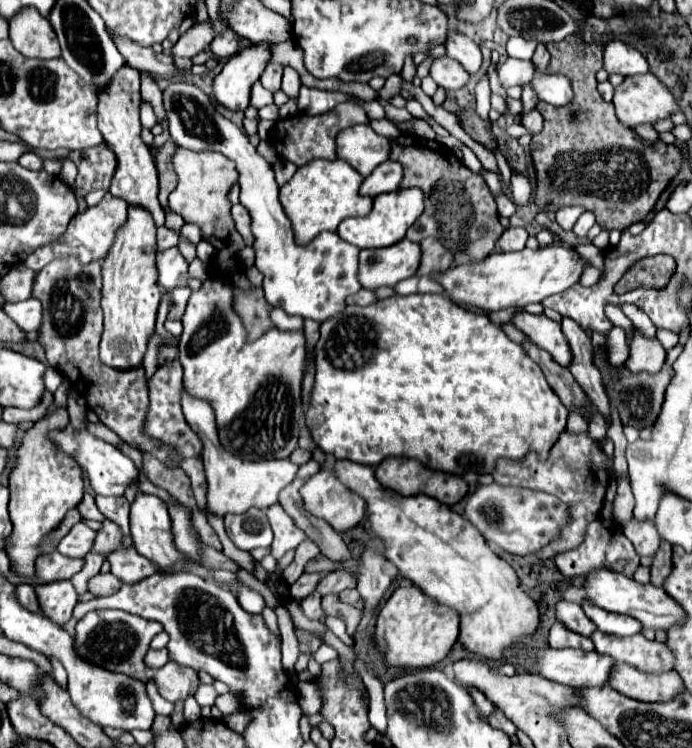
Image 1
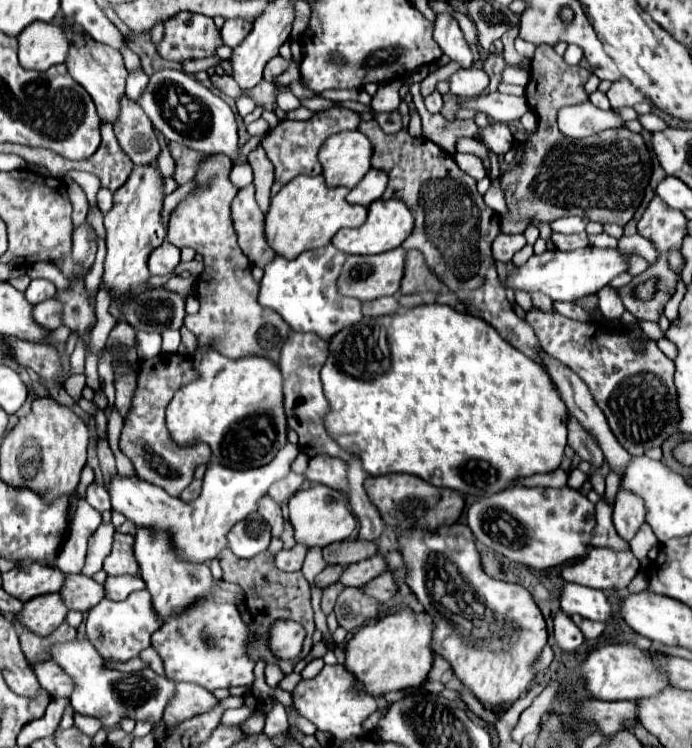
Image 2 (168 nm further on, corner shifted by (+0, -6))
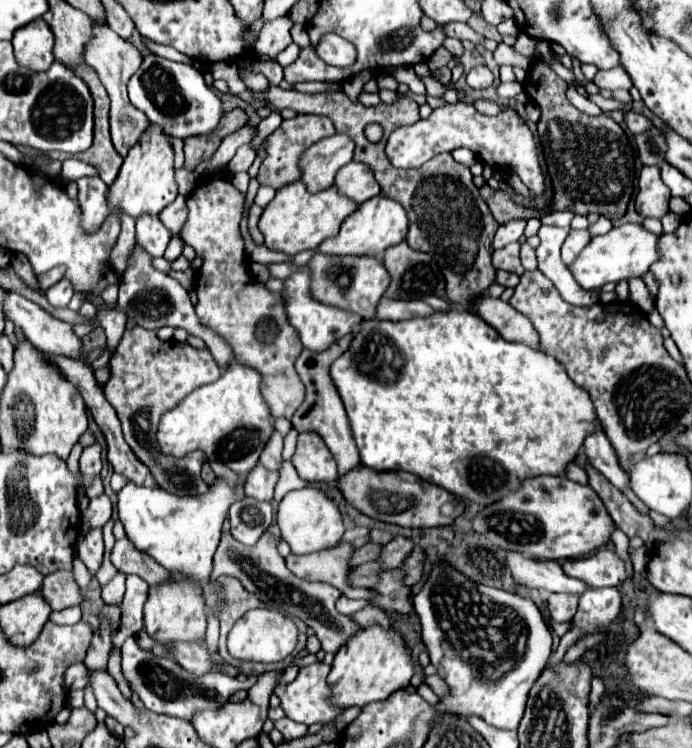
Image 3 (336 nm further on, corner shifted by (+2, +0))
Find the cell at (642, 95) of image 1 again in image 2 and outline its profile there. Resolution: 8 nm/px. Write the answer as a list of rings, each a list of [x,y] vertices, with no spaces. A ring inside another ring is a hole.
[[[620,77],[618,81],[614,81],[612,87],[606,91],[606,95],[608,95],[610,103],[612,103],[612,109],[622,107],[622,105],[636,105],[636,103],[640,103],[640,101],[646,101],[646,99],[642,97],[642,93],[640,93],[638,89],[634,89],[634,87],[628,83],[628,79],[624,79],[624,77]]]

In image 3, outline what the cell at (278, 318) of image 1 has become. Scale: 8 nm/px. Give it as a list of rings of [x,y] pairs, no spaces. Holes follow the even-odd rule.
[[[350,335],[334,341],[322,353],[302,349],[302,353],[296,359],[296,373],[300,375],[304,387],[306,387],[306,397],[304,397],[302,405],[296,409],[296,413],[292,417],[292,427],[298,429],[298,433],[312,431],[312,433],[318,433],[324,439],[326,447],[332,451],[336,463],[338,463],[338,473],[340,475],[346,475],[348,471],[352,471],[360,465],[360,453],[358,453],[358,447],[354,445],[354,437],[352,437],[352,431],[350,431],[350,423],[348,423],[344,405],[342,405],[342,401],[340,401],[340,397],[334,389],[334,383],[330,381],[330,375],[328,375],[328,369],[330,369],[334,357],[340,357],[346,351],[348,343],[350,343]]]

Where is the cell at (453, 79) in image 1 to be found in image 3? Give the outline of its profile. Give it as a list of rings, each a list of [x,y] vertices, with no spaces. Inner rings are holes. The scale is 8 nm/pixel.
[[[478,65],[478,67],[470,69],[466,75],[466,83],[472,89],[486,89],[492,85],[492,81],[494,81],[494,75],[486,65]]]

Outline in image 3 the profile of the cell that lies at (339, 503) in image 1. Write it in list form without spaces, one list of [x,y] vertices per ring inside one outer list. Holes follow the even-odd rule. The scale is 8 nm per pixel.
[[[304,487],[298,491],[290,491],[280,503],[278,525],[282,531],[282,539],[288,541],[292,553],[296,553],[296,555],[328,549],[332,545],[336,545],[346,531],[338,505],[316,487]]]

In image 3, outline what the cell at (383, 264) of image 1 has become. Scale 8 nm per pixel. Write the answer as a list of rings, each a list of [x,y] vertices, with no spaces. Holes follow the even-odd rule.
[[[314,255],[308,263],[310,271],[314,271],[312,277],[312,289],[318,301],[340,305],[340,309],[350,309],[352,313],[358,313],[362,319],[374,317],[374,307],[378,305],[380,297],[384,295],[386,287],[390,285],[390,273],[386,271],[382,257],[370,257],[370,255]]]

